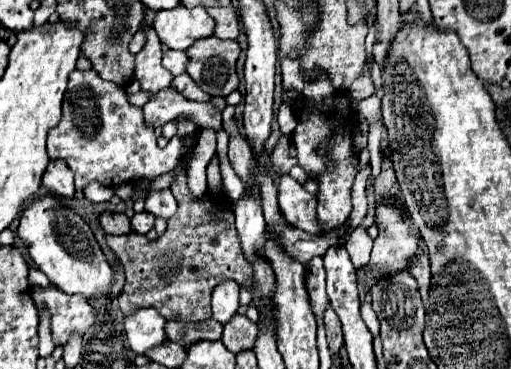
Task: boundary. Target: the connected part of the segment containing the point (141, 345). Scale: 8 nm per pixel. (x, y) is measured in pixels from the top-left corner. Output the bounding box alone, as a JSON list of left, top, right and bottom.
[124,307,166,353]

